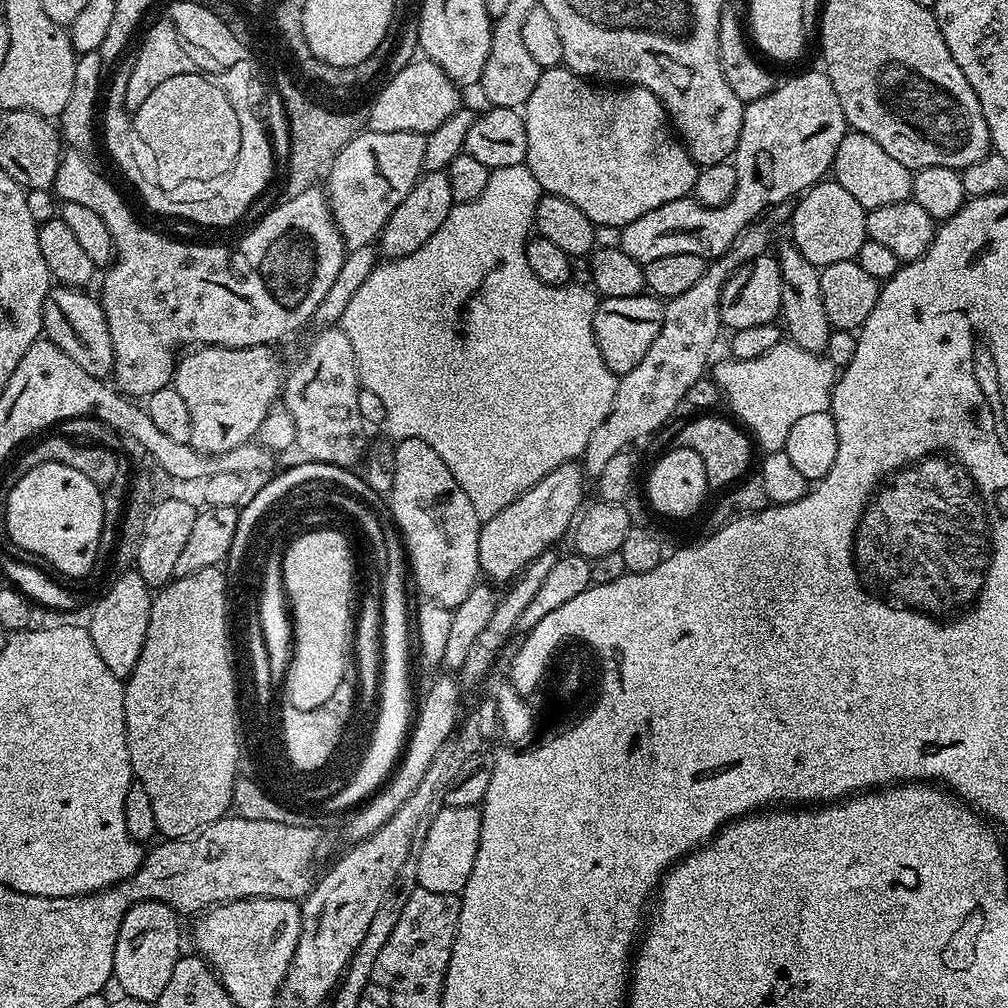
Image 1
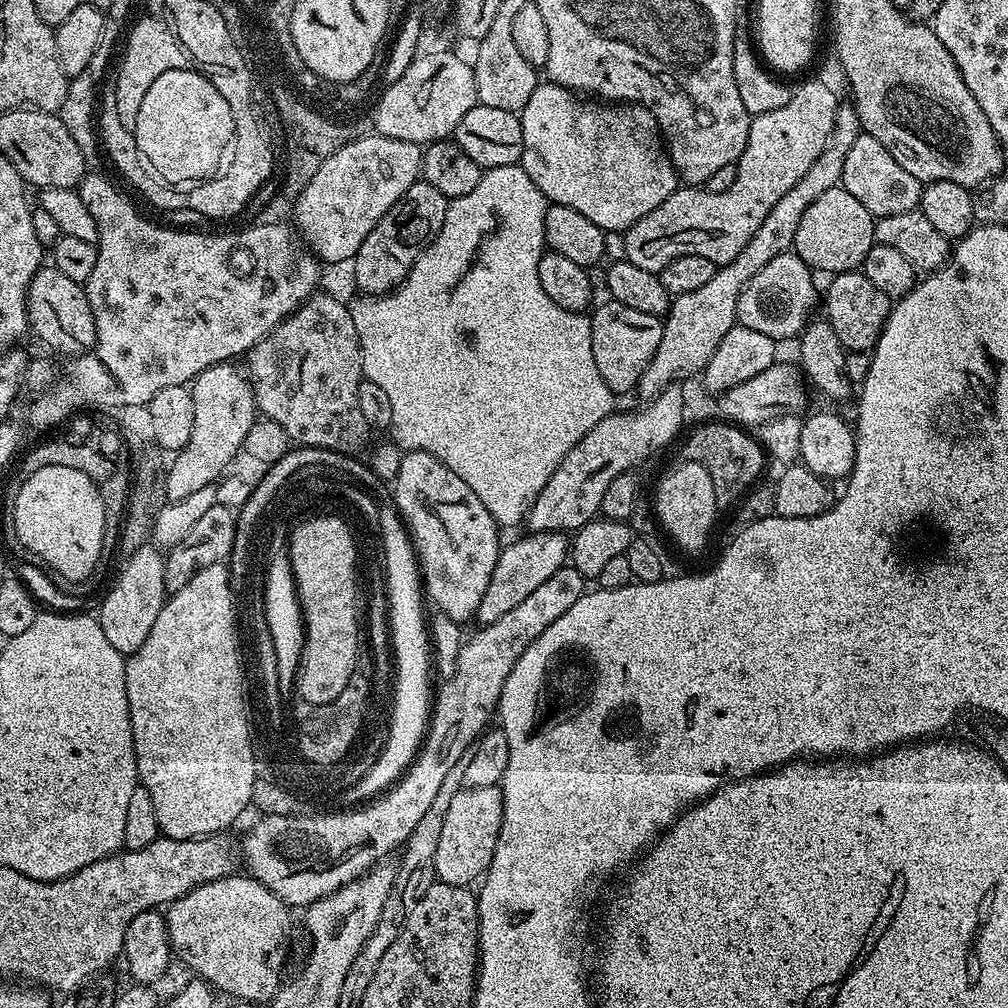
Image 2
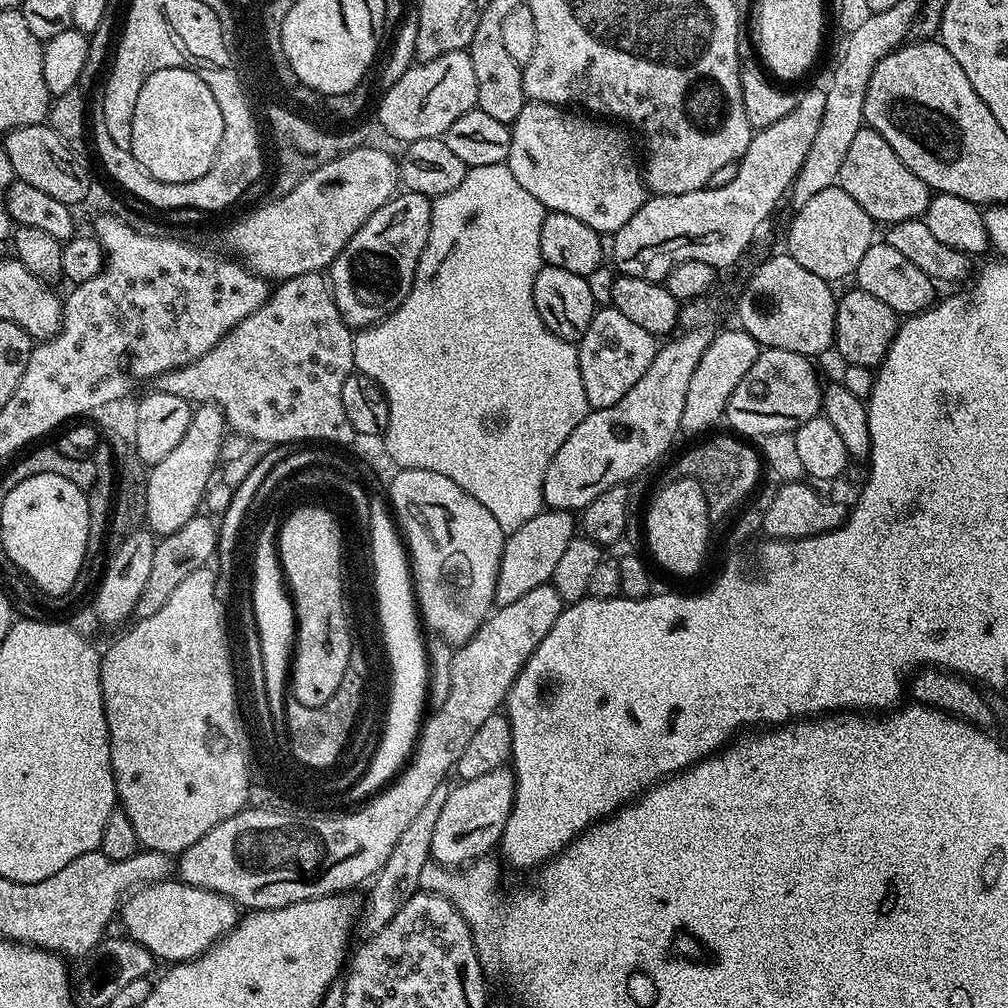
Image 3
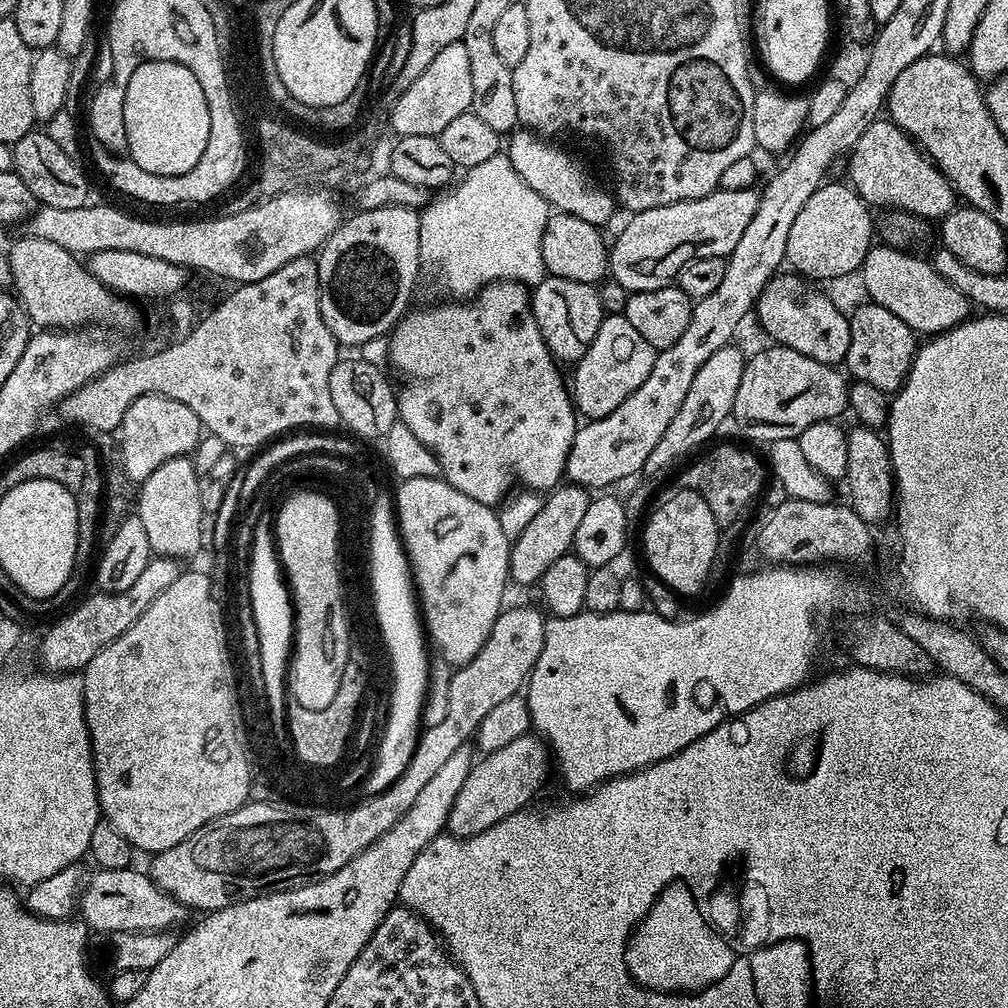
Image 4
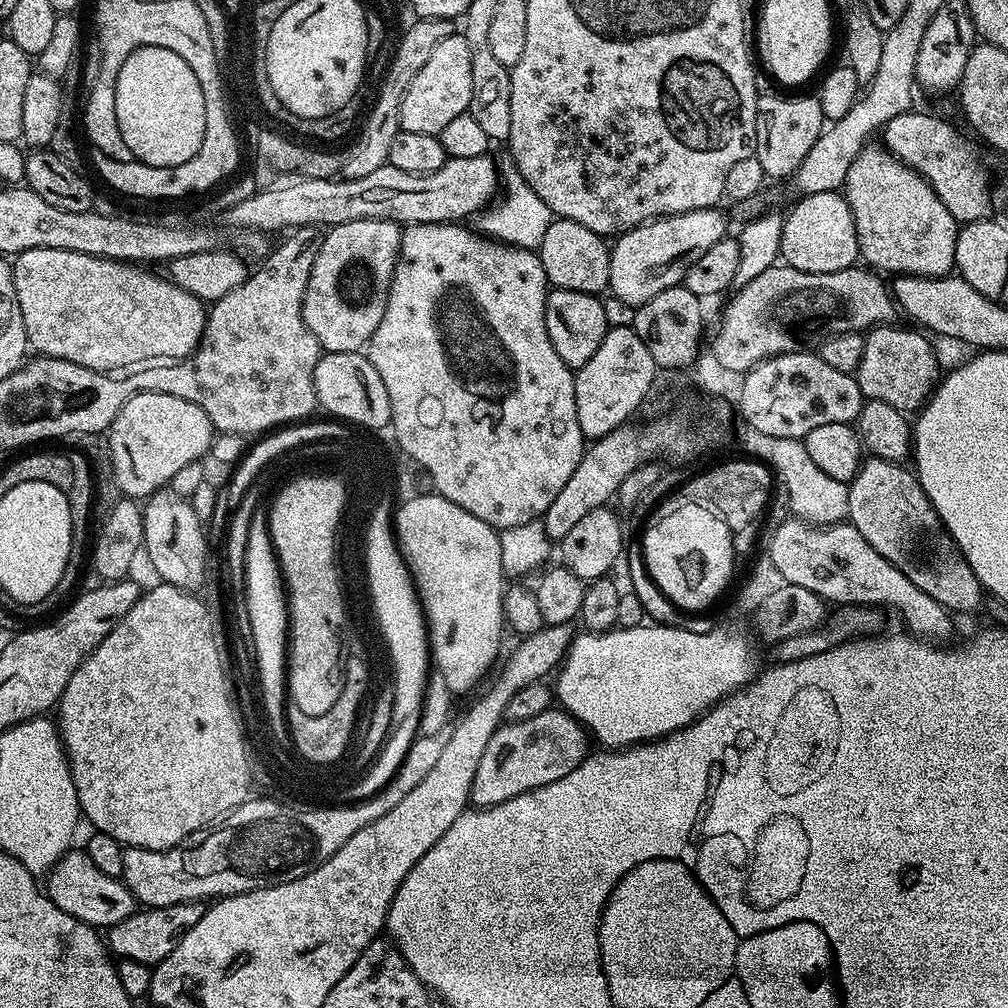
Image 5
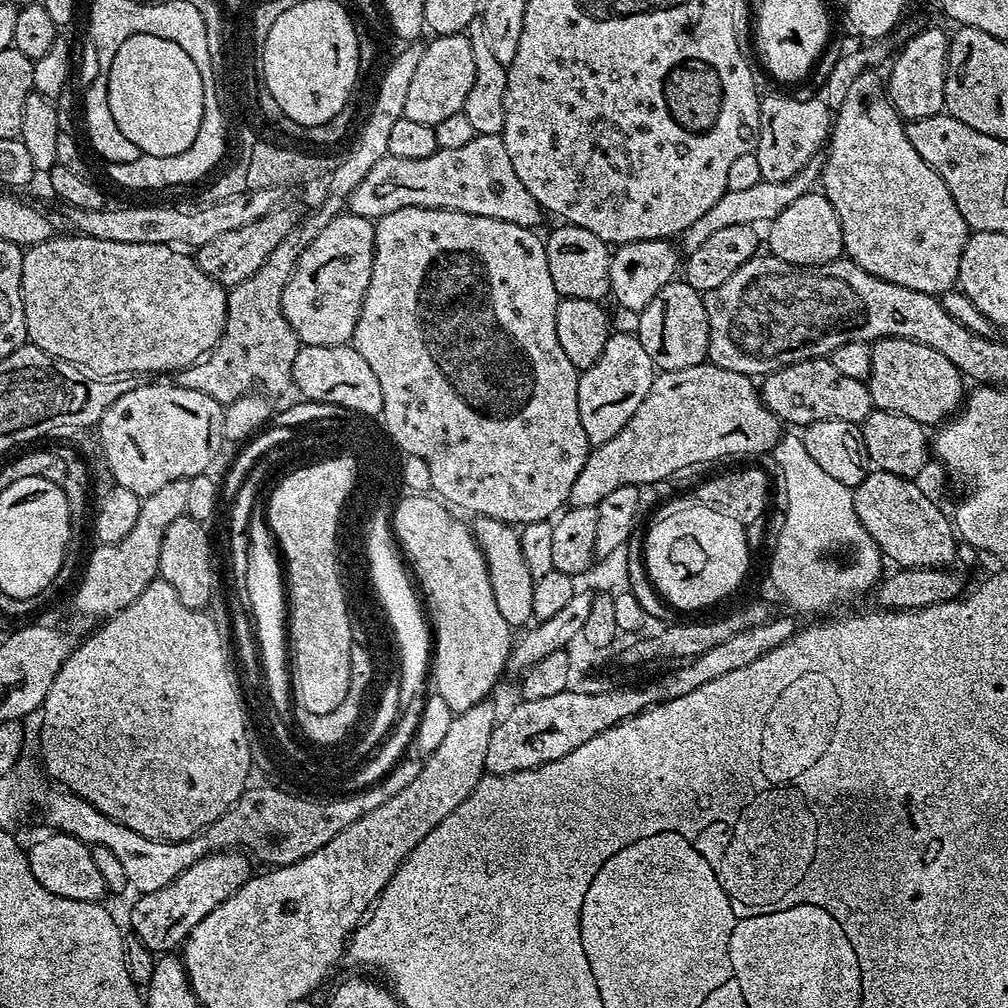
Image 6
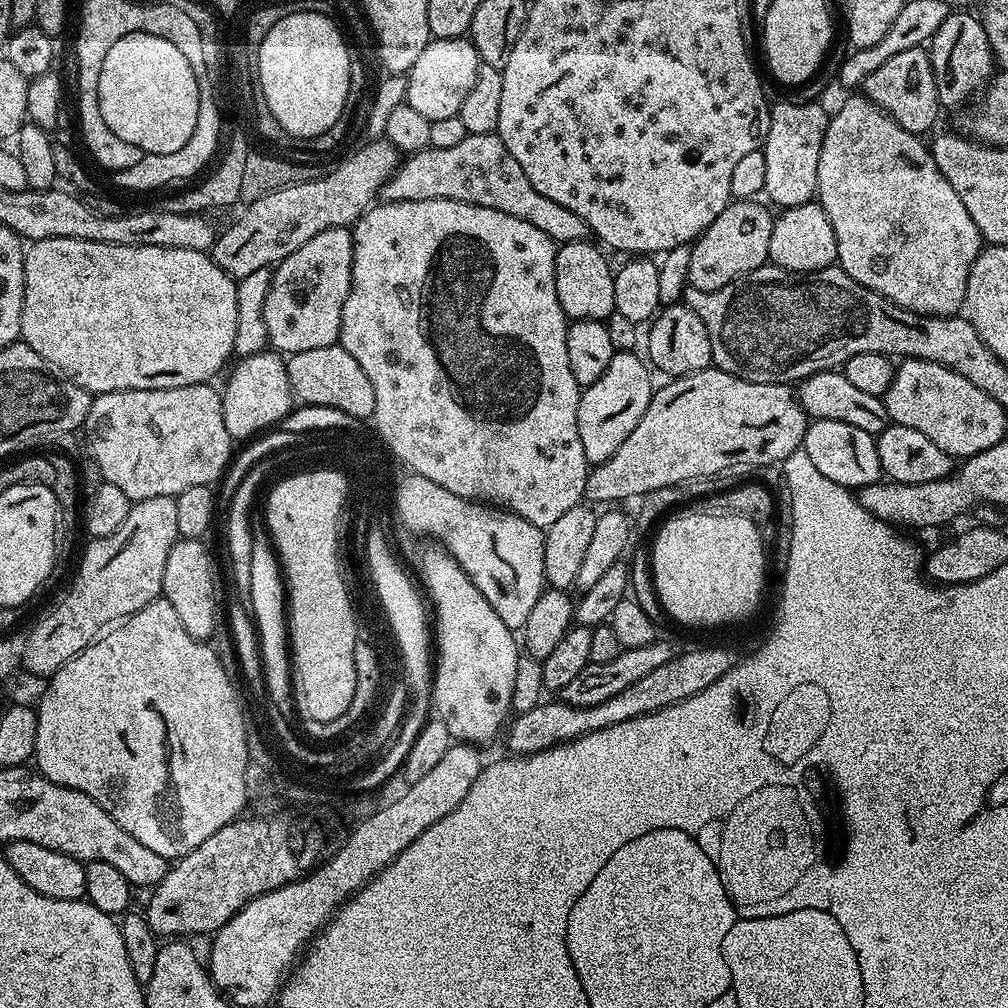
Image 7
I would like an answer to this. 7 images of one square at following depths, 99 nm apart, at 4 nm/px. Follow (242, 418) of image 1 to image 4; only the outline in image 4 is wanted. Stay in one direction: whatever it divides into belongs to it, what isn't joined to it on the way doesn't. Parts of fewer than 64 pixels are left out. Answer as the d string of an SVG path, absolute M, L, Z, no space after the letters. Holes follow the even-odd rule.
M183 455L174 457L170 462L162 462L162 466L158 466L158 470L139 485L134 512L140 517L155 555L183 561L184 556L192 556L199 550L200 539L206 536L202 526L201 479L201 473L196 471L191 459Z

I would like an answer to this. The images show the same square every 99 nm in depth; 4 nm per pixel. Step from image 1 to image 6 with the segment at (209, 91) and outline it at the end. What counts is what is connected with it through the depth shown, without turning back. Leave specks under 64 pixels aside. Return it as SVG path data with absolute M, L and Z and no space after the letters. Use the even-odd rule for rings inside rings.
M147 32L134 34L118 46L118 54L114 54L114 62L108 73L108 101L110 114L114 114L114 122L118 122L118 130L138 146L145 156L173 156L182 154L194 142L198 134L198 126L204 113L202 98L202 74L198 74L198 66L194 66L192 52L178 46L167 35Z

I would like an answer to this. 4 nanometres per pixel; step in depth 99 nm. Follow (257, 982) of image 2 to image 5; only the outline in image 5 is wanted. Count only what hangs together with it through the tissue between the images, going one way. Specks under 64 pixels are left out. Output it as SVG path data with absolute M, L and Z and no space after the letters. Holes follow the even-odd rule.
M69 850L47 873L46 895L54 902L54 906L58 906L58 910L66 910L66 914L91 924L97 930L113 928L118 922L130 918L137 911L138 901L123 879L102 874L102 870L90 862L87 851L76 851Z

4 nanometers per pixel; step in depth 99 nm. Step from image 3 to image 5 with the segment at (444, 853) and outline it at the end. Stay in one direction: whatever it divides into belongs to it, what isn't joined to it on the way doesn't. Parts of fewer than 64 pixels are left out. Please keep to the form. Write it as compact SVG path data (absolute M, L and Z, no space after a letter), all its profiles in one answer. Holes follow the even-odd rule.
M553 706L534 718L501 723L490 738L474 773L471 803L477 808L498 806L523 792L566 778L589 755L590 736L571 714Z

